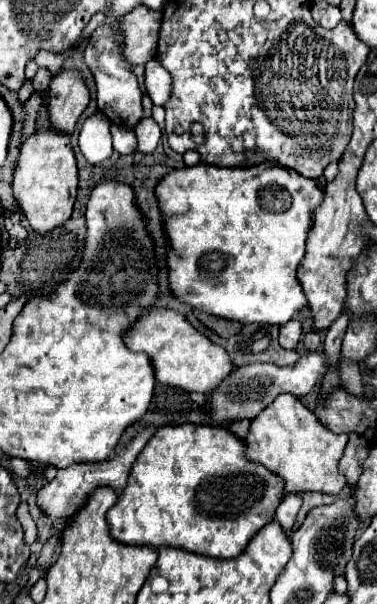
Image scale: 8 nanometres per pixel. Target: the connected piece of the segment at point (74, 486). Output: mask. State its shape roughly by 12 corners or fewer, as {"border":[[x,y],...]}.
{"border":[[140,433],[120,455],[58,469],[38,491],[52,521],[68,523],[100,485],[118,493],[154,435]]}

